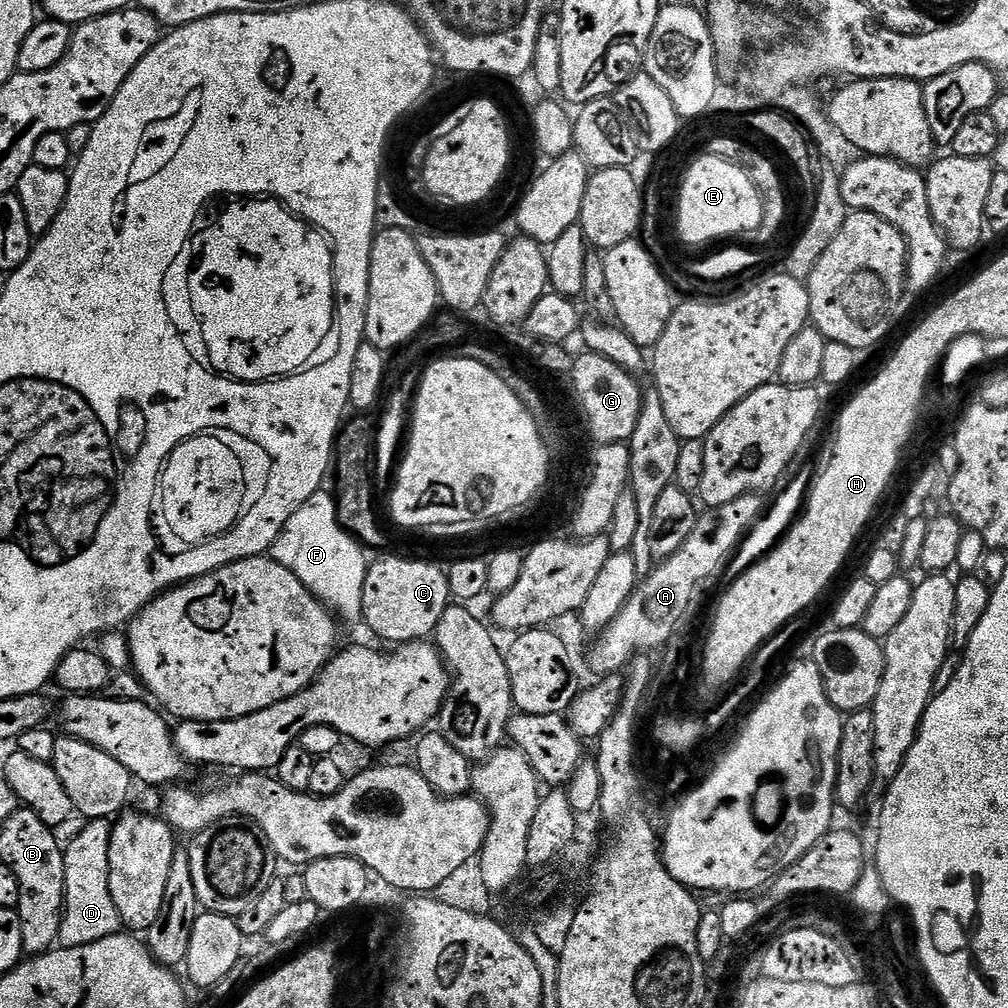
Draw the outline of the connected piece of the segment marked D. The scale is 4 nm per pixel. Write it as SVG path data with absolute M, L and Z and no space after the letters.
M89 819L85 828L64 848L66 886L64 917L60 923L59 943L65 948L86 946L121 931L118 906L110 898L110 838L112 824L107 819Z

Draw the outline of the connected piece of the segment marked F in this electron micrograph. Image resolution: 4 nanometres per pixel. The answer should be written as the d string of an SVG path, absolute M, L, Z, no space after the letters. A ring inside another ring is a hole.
M321 490L306 498L306 502L290 514L290 522L282 526L282 534L273 542L270 555L295 574L298 582L310 589L343 623L345 620L359 625L364 618L362 590L370 563L363 551L360 541L340 524L335 495Z

